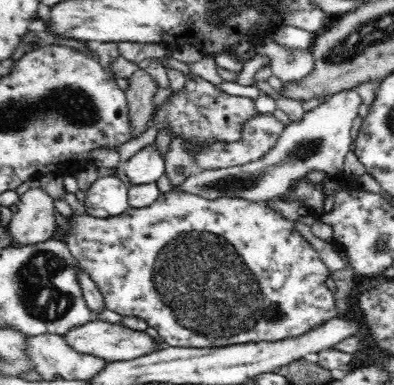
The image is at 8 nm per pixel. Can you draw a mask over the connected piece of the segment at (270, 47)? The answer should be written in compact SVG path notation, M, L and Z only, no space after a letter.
M269 36L256 43L256 53L268 58L272 73L282 82L293 82L307 76L314 67L312 50L291 49L279 45Z

